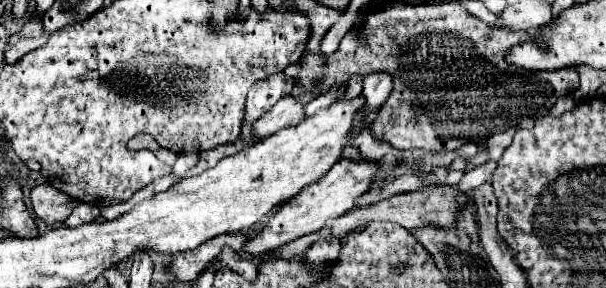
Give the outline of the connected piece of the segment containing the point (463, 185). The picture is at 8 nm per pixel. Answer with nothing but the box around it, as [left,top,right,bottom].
[454,162,497,193]

